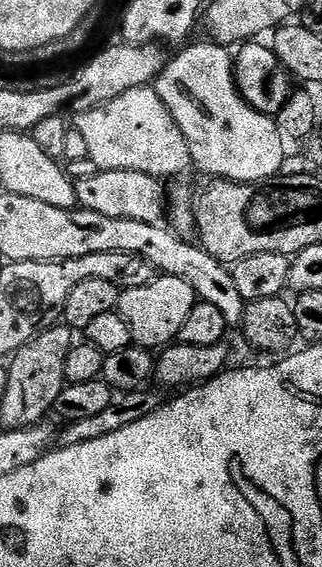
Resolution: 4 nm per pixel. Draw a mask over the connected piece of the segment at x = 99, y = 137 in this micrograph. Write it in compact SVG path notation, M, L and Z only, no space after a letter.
M155 86L130 89L130 93L122 93L122 97L114 97L114 101L93 111L79 112L75 119L74 129L86 140L88 158L94 161L98 171L130 169L167 181L193 170L190 145L174 121L172 109L163 104Z

